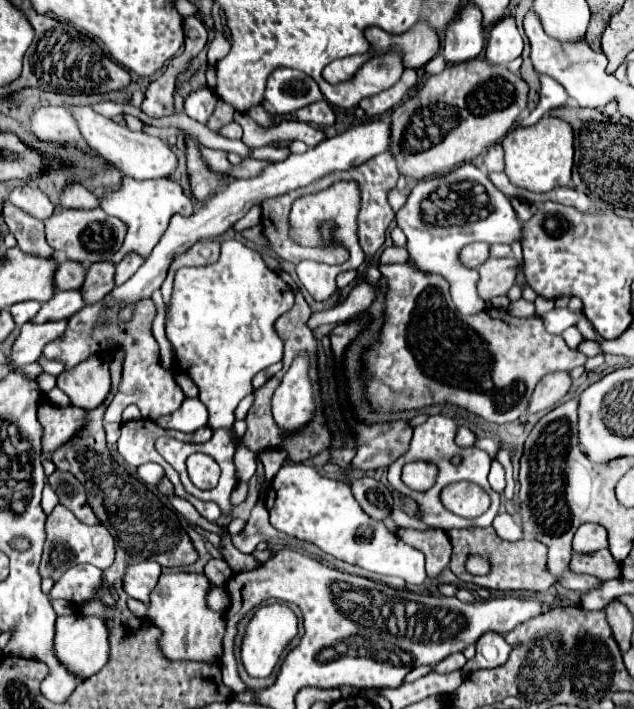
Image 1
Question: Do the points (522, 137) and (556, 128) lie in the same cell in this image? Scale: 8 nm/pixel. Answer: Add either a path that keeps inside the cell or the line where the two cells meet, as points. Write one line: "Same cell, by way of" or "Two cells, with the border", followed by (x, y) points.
Same cell, by way of (542, 140)

